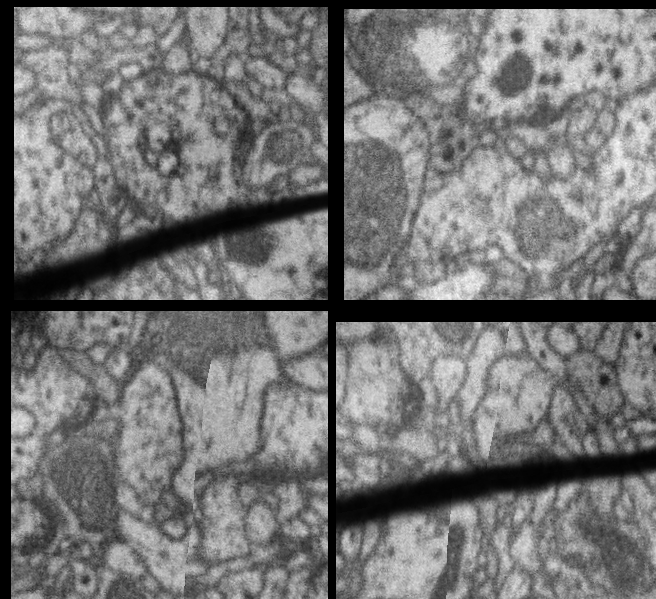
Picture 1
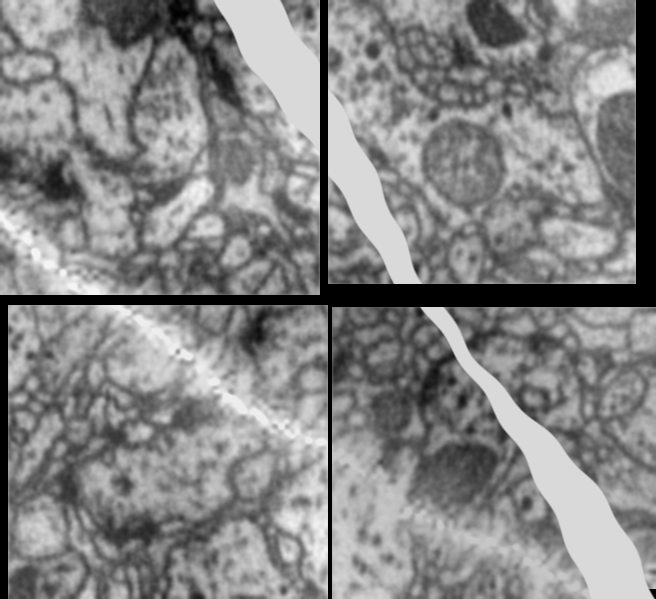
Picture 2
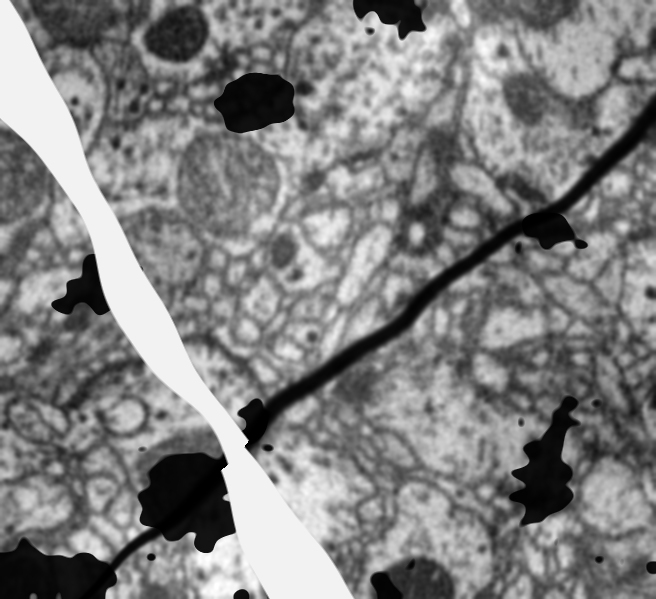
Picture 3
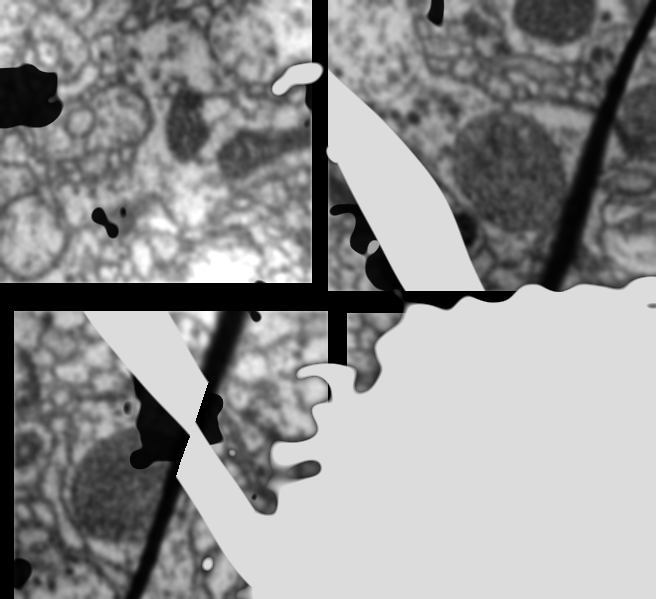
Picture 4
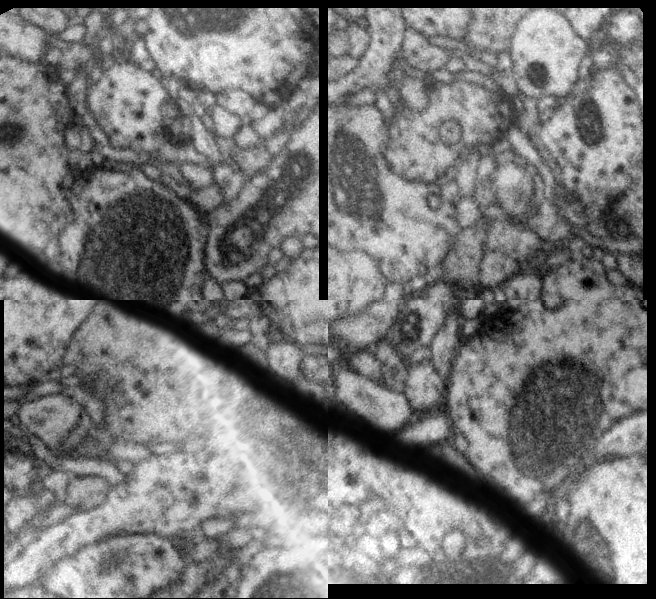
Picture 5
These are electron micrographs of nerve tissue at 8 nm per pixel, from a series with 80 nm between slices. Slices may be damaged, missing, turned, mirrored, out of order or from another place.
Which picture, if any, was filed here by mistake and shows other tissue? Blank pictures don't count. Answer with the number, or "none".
none

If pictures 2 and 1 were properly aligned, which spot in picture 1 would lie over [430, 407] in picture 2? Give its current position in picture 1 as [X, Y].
[247, 143]

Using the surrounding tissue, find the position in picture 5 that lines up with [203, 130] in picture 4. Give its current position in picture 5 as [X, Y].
[339, 181]

